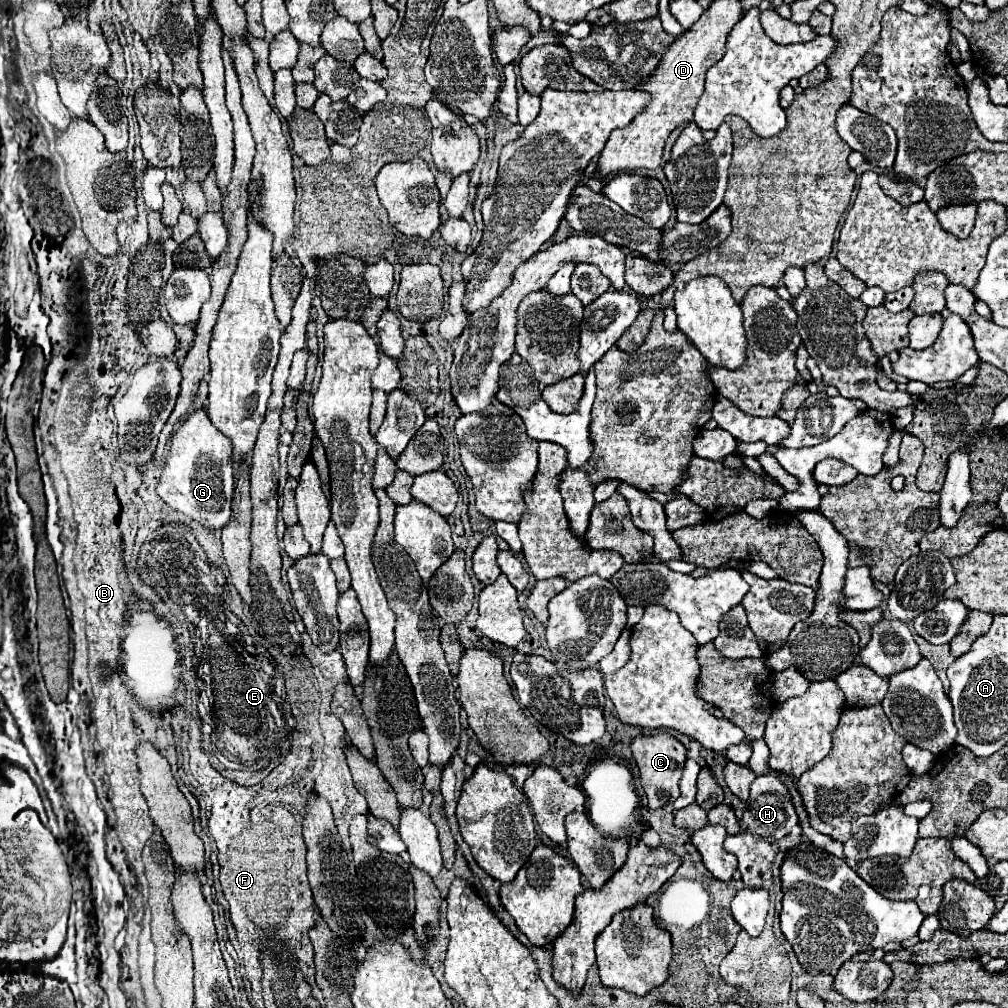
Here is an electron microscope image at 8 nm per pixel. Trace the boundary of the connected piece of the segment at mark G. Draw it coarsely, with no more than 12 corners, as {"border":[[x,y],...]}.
{"border":[[204,409],[172,437],[156,489],[208,531],[230,521],[230,439]]}

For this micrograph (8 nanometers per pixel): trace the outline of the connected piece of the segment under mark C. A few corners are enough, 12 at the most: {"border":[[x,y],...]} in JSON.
{"border":[[668,733],[640,735],[632,755],[648,807],[680,795],[686,747]]}

